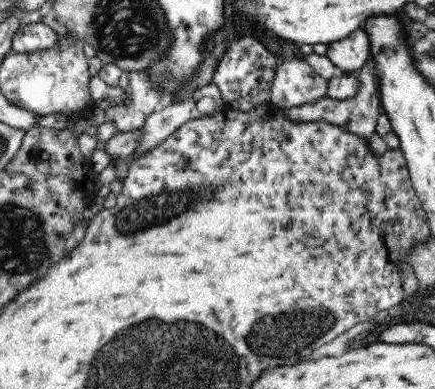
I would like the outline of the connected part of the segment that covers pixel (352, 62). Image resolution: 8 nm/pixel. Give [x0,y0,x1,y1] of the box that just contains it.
[326,28,371,75]

